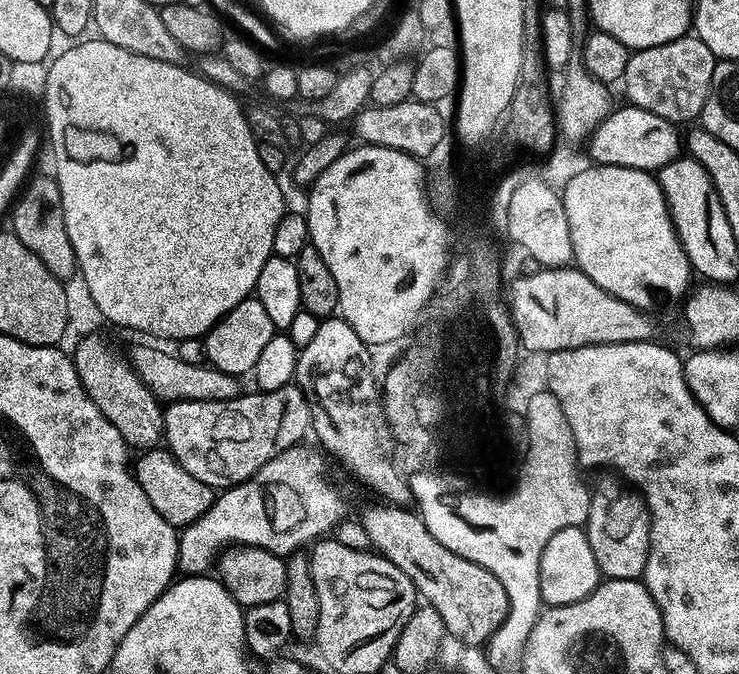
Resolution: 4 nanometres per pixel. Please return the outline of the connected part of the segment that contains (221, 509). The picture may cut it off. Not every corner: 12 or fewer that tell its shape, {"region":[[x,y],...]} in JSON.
{"region":[[244,482],[183,529],[179,571],[211,573],[222,553],[272,542]]}

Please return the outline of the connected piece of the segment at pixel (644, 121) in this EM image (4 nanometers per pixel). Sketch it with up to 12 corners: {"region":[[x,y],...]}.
{"region":[[641,108],[615,109],[589,140],[593,163],[656,174],[658,138],[677,125]]}

